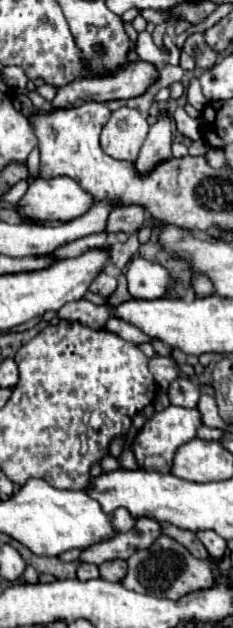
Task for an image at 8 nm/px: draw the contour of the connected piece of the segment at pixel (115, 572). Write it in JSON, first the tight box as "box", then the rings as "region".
{"box":[99,561,127,581],"region":[[[105,561],[103,565],[99,565],[99,571],[101,571],[101,579],[107,579],[107,581],[121,581],[127,573],[127,561]]]}

